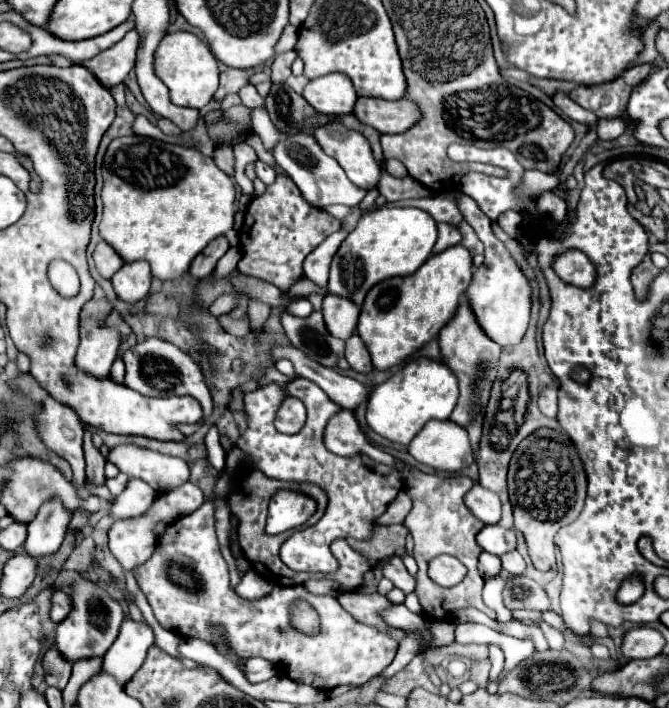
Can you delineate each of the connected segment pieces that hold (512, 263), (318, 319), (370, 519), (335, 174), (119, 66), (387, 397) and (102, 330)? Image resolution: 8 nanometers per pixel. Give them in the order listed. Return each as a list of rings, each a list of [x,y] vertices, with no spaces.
[[[457,193],[457,205],[459,205],[463,217],[467,219],[467,223],[475,229],[477,237],[485,243],[485,261],[473,273],[473,281],[471,281],[467,293],[465,293],[465,299],[471,303],[483,331],[495,343],[499,343],[501,347],[517,345],[517,343],[521,343],[521,339],[523,339],[523,335],[529,327],[529,319],[531,319],[531,285],[529,285],[529,279],[523,273],[523,269],[519,267],[519,263],[511,257],[507,247],[493,235],[491,221],[487,219],[487,215],[483,215],[483,211],[477,207],[477,203],[471,197]]]
[[[281,311],[281,325],[293,347],[301,349],[307,357],[315,359],[323,367],[337,367],[345,351],[345,341],[335,339],[327,331],[319,311],[313,311],[307,319]]]
[[[303,377],[293,379],[287,391],[293,397],[299,397],[307,407],[307,423],[297,435],[285,435],[273,427],[275,413],[283,399],[283,393],[275,385],[267,385],[265,389],[245,393],[243,405],[247,417],[247,431],[241,433],[235,443],[245,453],[245,467],[241,469],[241,477],[245,477],[251,469],[257,469],[275,479],[311,481],[325,489],[329,497],[329,507],[325,515],[315,525],[305,527],[303,531],[295,531],[281,545],[281,561],[293,571],[334,573],[339,564],[329,551],[329,543],[339,537],[355,537],[359,541],[369,539],[375,531],[377,517],[381,517],[387,511],[397,493],[405,487],[403,475],[393,467],[369,459],[367,455],[337,457],[329,453],[323,447],[323,431],[328,420],[340,411],[341,407],[333,403],[313,381]]]
[[[305,133],[283,135],[271,153],[275,157],[275,163],[279,167],[283,167],[289,173],[289,177],[295,181],[303,199],[315,207],[335,205],[335,203],[341,203],[347,207],[357,207],[359,201],[367,195],[367,191],[363,191],[361,187],[355,187],[347,179],[341,165],[333,157],[327,157],[327,153],[319,147],[319,143],[311,135],[305,135]]]
[[[129,31],[123,37],[123,41],[115,43],[107,51],[101,51],[95,55],[95,59],[75,62],[64,56],[55,55],[53,63],[57,67],[71,67],[71,65],[87,67],[99,79],[99,83],[103,83],[103,87],[115,87],[115,85],[123,83],[127,73],[133,69],[137,47],[139,47],[139,33]]]
[[[415,357],[385,383],[377,385],[369,397],[367,423],[381,437],[409,445],[427,421],[449,419],[459,399],[459,385],[455,373],[443,363],[429,357]]]
[[[95,317],[81,319],[79,325],[79,355],[77,367],[95,377],[109,377],[109,369],[117,359],[121,333],[113,327],[101,325]]]

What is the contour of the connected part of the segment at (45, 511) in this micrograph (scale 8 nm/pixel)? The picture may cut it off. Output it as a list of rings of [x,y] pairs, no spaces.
[[[49,499],[47,503],[43,503],[37,517],[27,525],[27,553],[37,559],[55,553],[65,539],[71,515],[73,513],[63,507],[61,499]]]

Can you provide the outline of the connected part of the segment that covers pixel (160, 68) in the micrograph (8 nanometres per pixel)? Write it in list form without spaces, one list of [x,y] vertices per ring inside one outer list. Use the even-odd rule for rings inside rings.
[[[177,31],[167,33],[153,55],[153,67],[155,75],[167,85],[171,103],[177,103],[179,107],[195,107],[203,109],[215,95],[219,87],[219,67],[213,53],[207,49],[207,45],[197,39],[193,33]]]

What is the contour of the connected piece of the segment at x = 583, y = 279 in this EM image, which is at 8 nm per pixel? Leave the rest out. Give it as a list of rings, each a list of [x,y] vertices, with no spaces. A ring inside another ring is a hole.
[[[569,251],[563,257],[557,257],[555,271],[567,283],[573,283],[579,287],[589,287],[595,279],[593,263],[585,255],[581,255],[579,251]]]

